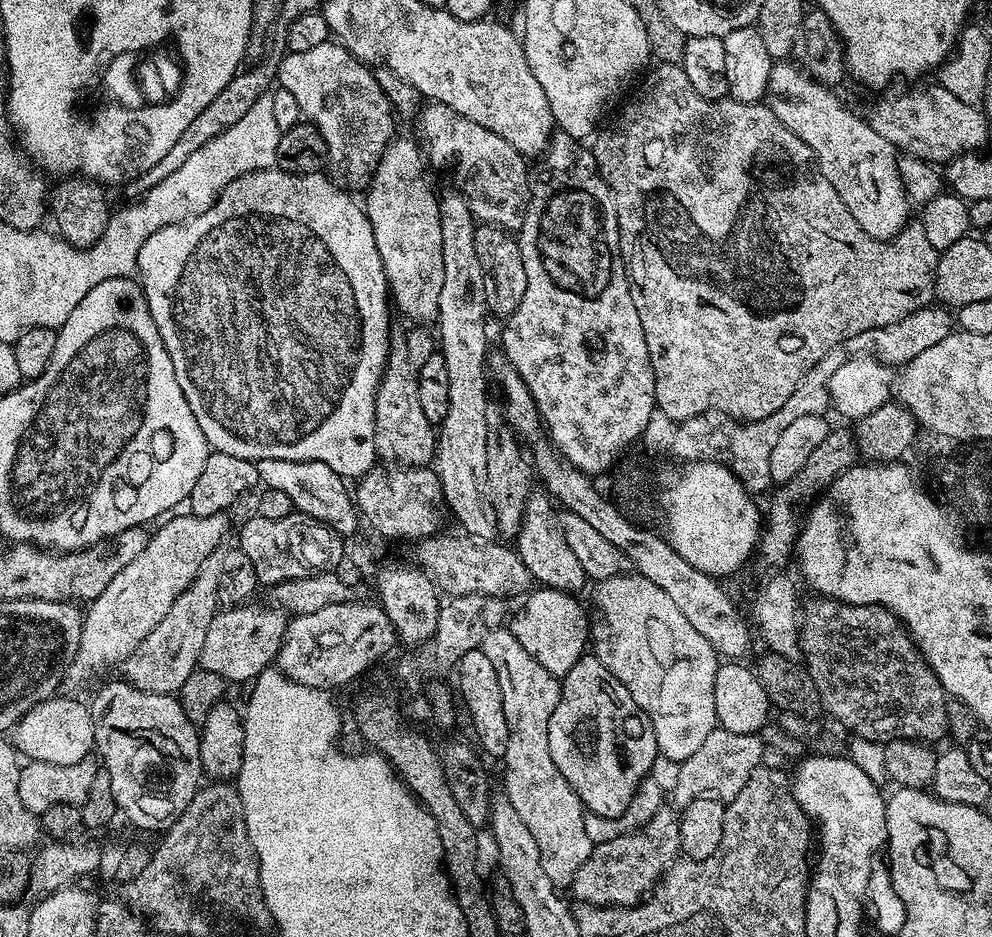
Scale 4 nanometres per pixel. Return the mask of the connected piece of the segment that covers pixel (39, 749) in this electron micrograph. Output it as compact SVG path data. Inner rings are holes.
M64 694L51 696L34 706L17 722L14 729L14 747L21 757L28 760L54 762L54 766L74 766L82 758L93 755L94 722L87 703L79 704L76 700L67 700Z

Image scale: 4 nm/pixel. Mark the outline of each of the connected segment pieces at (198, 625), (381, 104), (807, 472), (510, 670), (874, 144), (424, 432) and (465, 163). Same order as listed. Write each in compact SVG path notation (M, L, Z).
M214 554L200 568L194 582L170 606L170 610L146 634L146 638L139 644L122 665L123 679L138 690L146 690L150 694L179 693L182 682L190 678L190 674L200 663L202 646L206 642L206 634L210 630L210 622L218 611L218 582L220 581L220 556Z
M329 42L311 50L288 52L281 63L279 72L279 87L290 90L290 94L294 94L300 107L301 117L316 127L321 132L322 138L325 139L328 151L326 168L331 179L348 190L367 189L372 182L373 174L376 173L376 167L382 154L397 135L398 116L391 102L386 98L383 83L378 76L376 80L372 72L375 71L369 65L357 60L355 56L350 55L339 42Z
M833 427L829 430L825 440L814 449L814 454L806 458L806 466L802 466L802 470L798 470L794 478L779 485L771 493L771 496L773 495L772 505L766 508L766 523L763 525L758 545L759 556L761 555L772 564L784 564L788 559L793 559L806 509L836 481L836 477L845 468L853 467L857 460L855 435L849 429L847 432L844 428Z
M508 626L490 630L486 638L482 639L479 647L486 658L494 665L498 674L498 686L502 686L502 710L506 710L506 726L510 726L510 742L506 742L506 754L502 758L504 764L503 795L508 797L510 806L518 810L518 818L526 822L526 830L534 834L534 842L538 842L538 854L542 858L542 870L546 870L546 878L557 886L571 885L574 874L590 858L594 847L592 840L586 838L584 817L586 809L580 803L578 794L562 778L558 766L554 766L554 758L550 758L550 714L554 714L554 706L558 706L561 681L546 666L542 666L536 657L532 657L514 636Z
M846 106L841 112L808 112L808 118L812 120L810 126L798 128L798 138L808 144L813 152L814 163L817 172L834 190L838 190L838 198L846 205L846 210L854 214L854 222L870 234L875 240L893 240L902 229L910 223L914 204L908 198L906 186L903 185L902 175L899 174L899 162L897 149L882 134L872 130L867 119L863 115L855 116L852 108Z
M393 335L388 350L388 364L380 376L374 408L376 454L388 466L428 466L436 458L438 432L426 414L422 414L422 405L418 402L417 371L410 362L410 354L406 354L404 336Z
M425 103L419 118L420 128L424 131L427 163L436 168L442 167L447 160L456 163L456 180L460 183L457 185L468 199L473 217L485 224L518 230L528 213L530 199L525 157L514 150L506 138L498 138L494 130L486 130L486 126L478 126L478 122L470 122L470 118L459 116L445 104Z

